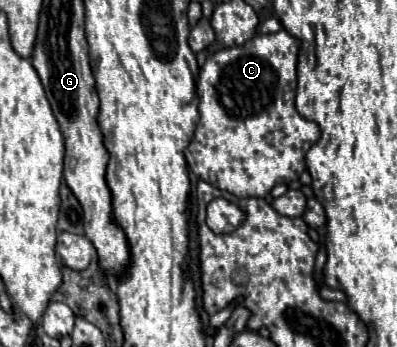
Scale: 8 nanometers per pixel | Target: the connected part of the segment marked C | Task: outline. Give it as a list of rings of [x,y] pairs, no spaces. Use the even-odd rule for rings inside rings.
[[[285,29],[277,31],[277,33],[269,33],[269,35],[263,35],[263,33],[257,33],[253,39],[249,39],[245,45],[241,47],[227,47],[227,49],[221,49],[217,53],[213,53],[205,65],[201,67],[201,73],[199,73],[199,81],[197,81],[197,93],[199,93],[199,113],[201,113],[201,121],[195,129],[195,135],[189,143],[189,147],[185,149],[185,159],[191,167],[191,171],[211,183],[213,187],[221,189],[221,191],[229,191],[237,197],[265,197],[267,193],[271,193],[271,189],[277,185],[277,183],[289,183],[293,179],[299,179],[299,175],[305,171],[305,155],[307,151],[317,143],[319,139],[319,125],[315,121],[309,121],[305,117],[299,115],[299,111],[295,109],[295,87],[297,87],[297,51],[299,51],[299,41],[295,37],[291,37],[289,33],[285,33]]]

